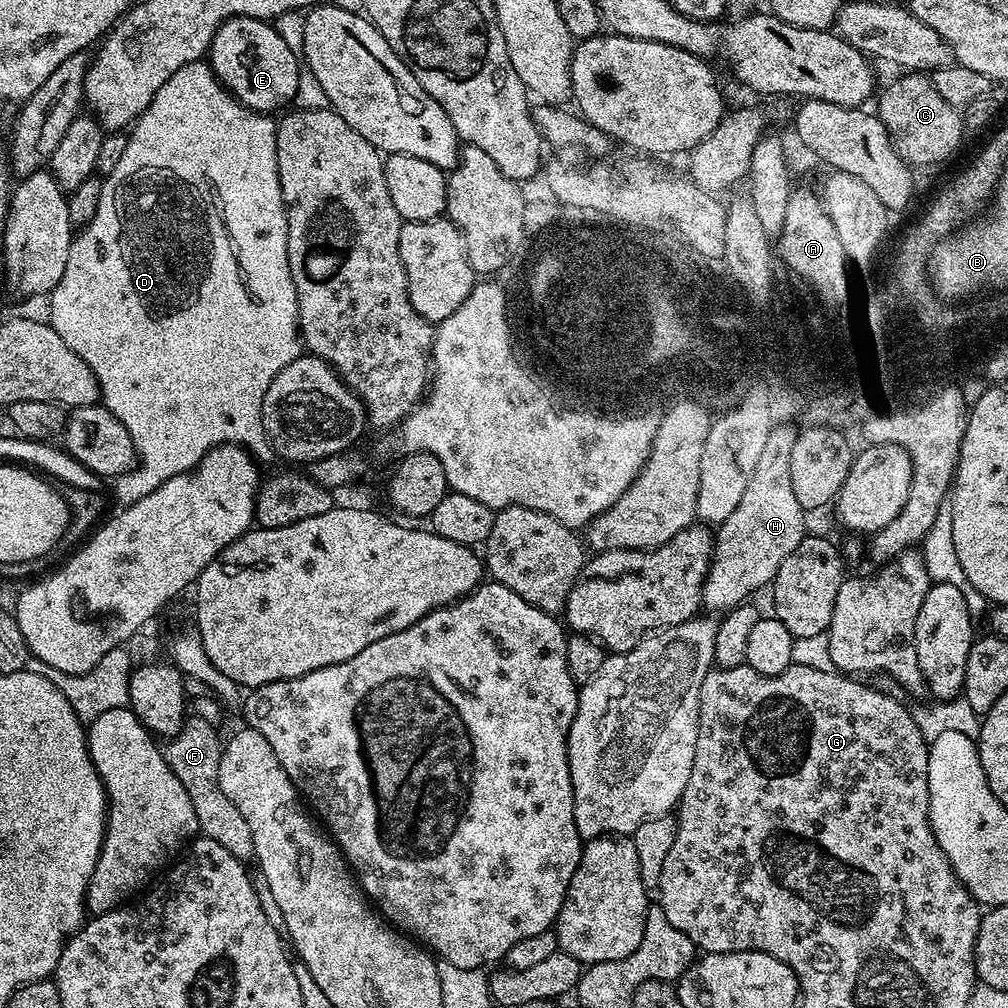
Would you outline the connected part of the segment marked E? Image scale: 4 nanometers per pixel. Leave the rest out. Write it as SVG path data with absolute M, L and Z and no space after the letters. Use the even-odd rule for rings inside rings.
M231 16L220 24L220 29L214 34L212 44L209 46L206 56L212 65L212 72L220 79L221 84L247 108L253 112L265 114L275 113L275 108L283 109L284 103L295 101L296 91L299 89L299 78L302 64L297 60L248 60L250 48L254 48L256 40L262 40L262 36L272 36L270 30L266 30L269 21L255 20L249 16Z

